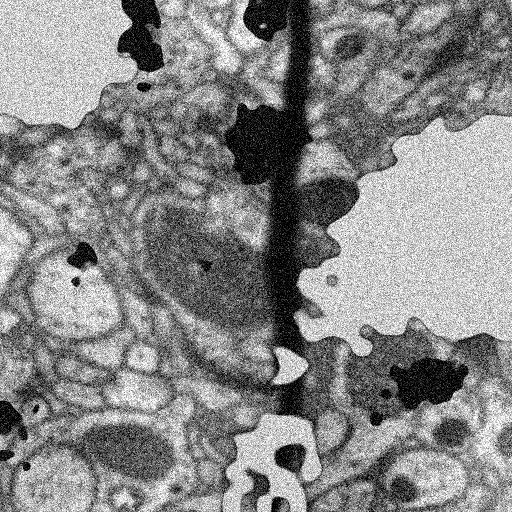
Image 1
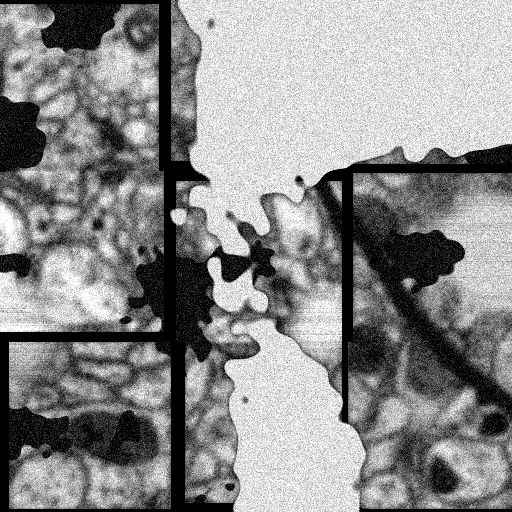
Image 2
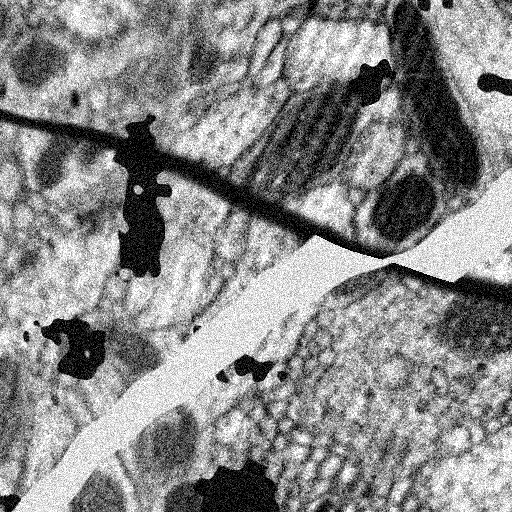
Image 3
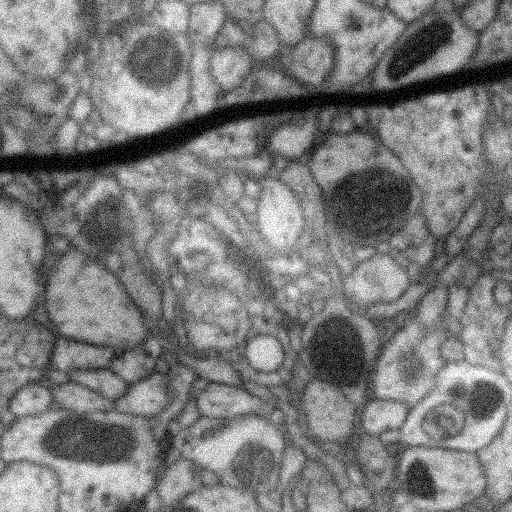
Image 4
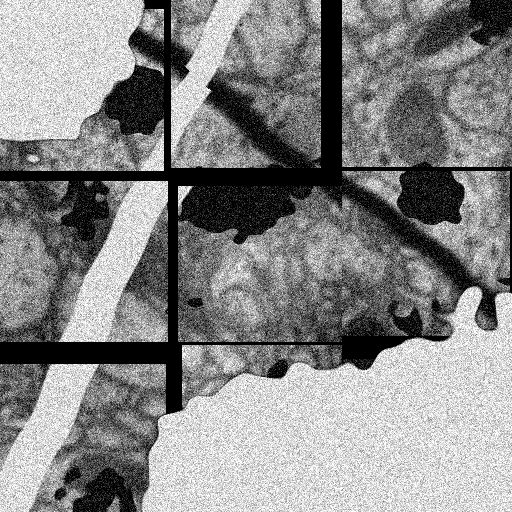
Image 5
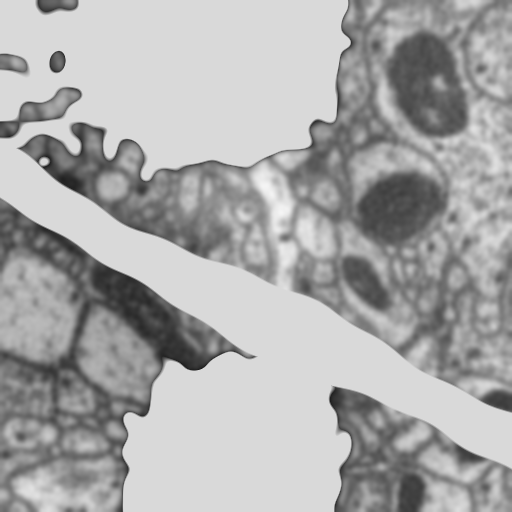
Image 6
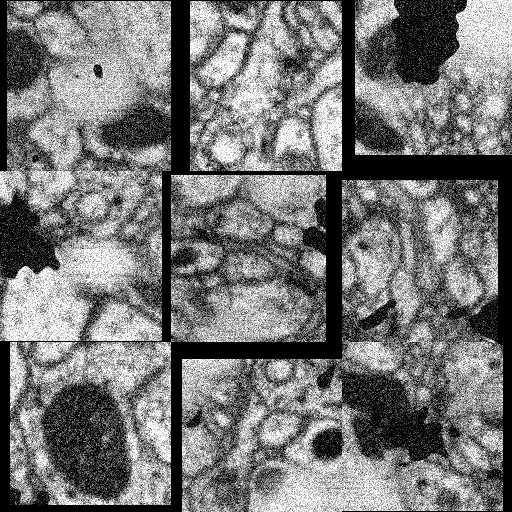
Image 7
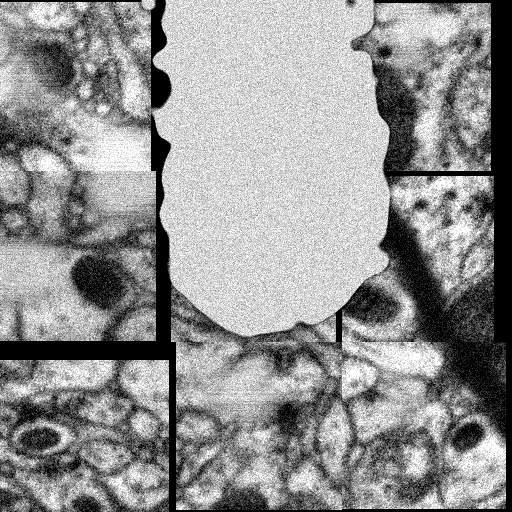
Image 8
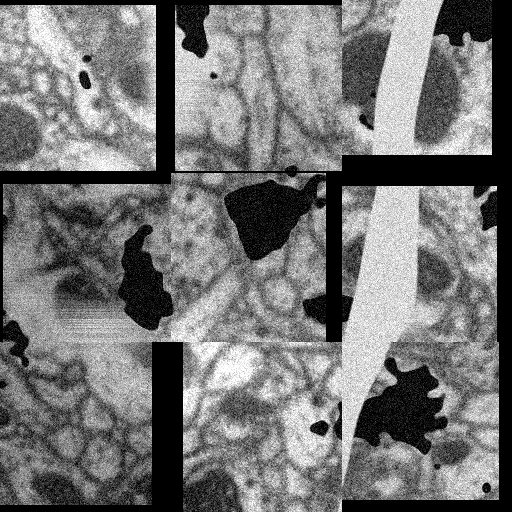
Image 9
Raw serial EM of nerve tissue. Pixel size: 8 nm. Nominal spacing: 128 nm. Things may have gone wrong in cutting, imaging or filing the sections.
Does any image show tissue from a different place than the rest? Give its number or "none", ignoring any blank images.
3

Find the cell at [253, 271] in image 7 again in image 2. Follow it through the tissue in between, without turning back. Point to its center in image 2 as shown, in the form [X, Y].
[86, 389]

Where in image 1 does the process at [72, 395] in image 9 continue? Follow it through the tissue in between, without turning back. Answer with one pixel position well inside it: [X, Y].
[106, 353]

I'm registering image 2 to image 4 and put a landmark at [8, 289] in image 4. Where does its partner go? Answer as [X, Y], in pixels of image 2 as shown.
[9, 285]

